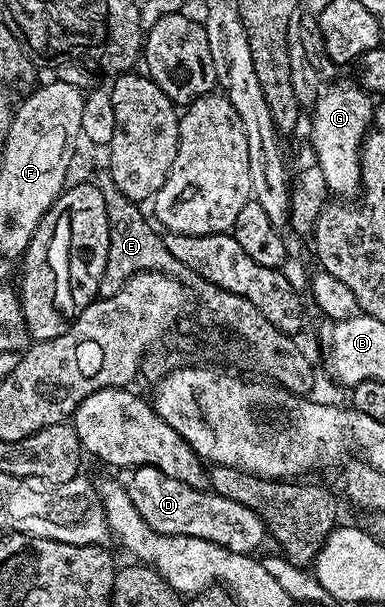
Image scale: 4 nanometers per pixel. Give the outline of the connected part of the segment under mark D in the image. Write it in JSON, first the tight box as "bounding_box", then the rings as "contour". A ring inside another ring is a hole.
{"bounding_box":[121,468,265,554],"contour":[[[156,468],[124,471],[121,483],[137,508],[137,514],[141,514],[150,528],[166,536],[203,538],[231,552],[248,554],[258,553],[263,536],[265,540],[263,520],[253,510],[241,506],[241,502],[233,502],[210,490],[185,486],[185,482],[177,482],[177,478],[169,478]]]}

